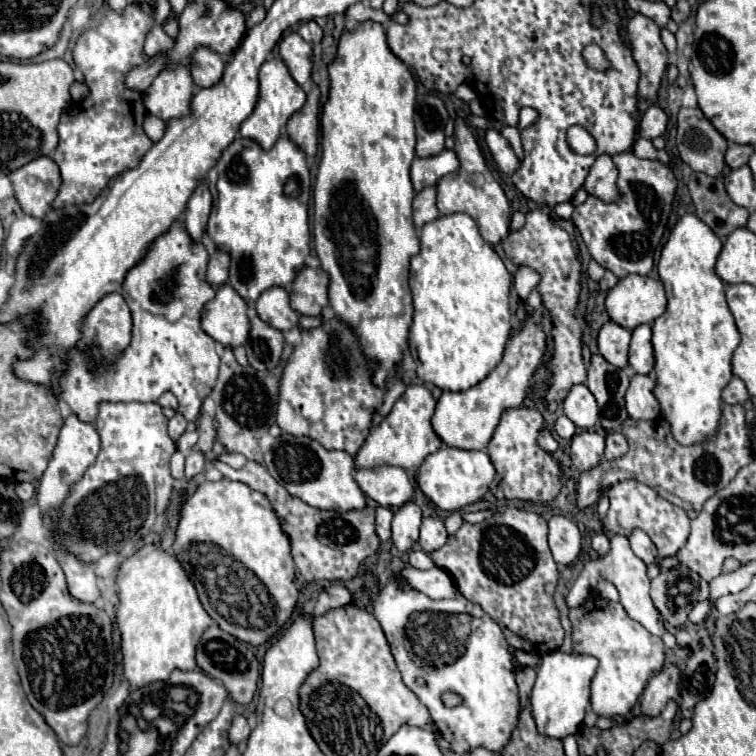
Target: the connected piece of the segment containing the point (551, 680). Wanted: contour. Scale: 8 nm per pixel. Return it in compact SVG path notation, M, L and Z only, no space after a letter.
M553 650L543 656L541 666L537 668L537 680L531 692L531 708L533 718L537 722L537 730L551 738L565 738L577 734L583 726L585 706L589 704L589 684L597 670L597 658L589 654L573 654Z

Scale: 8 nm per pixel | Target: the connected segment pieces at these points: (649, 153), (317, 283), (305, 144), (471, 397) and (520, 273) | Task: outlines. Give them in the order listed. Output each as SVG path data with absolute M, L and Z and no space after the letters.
M637 140L633 144L633 154L639 158L649 158L649 160L659 160L661 164L669 164L669 156L665 150L653 148L651 140Z
M321 268L299 270L291 288L291 308L305 316L321 316L323 308L329 306L327 300L329 274Z
M313 84L305 106L297 110L297 114L293 114L285 126L289 138L295 140L307 156L313 156L319 146L319 100L319 86Z
M527 316L523 326L511 340L507 342L503 360L475 386L463 392L443 392L435 416L431 420L433 430L437 436L447 444L463 450L483 450L489 444L489 438L493 436L493 430L499 422L499 416L507 408L517 408L523 404L529 392L529 384L533 380L533 374L537 372L537 366L541 364L547 350L547 336L543 328Z
M521 266L521 268L517 270L517 274L515 274L513 286L515 286L519 298L521 298L521 300L527 300L529 292L531 292L533 288L537 288L539 282L541 282L541 276L539 276L535 270L529 270L529 266Z

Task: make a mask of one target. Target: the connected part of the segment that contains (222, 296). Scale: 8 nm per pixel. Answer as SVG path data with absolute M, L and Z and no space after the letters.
M225 284L217 290L217 296L205 304L203 330L223 346L241 346L249 336L249 318L245 300Z

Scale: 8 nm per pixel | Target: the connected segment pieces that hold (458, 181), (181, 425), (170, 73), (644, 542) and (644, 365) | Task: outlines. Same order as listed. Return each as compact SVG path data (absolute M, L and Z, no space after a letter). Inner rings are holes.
M461 118L455 120L455 136L453 138L455 138L455 152L461 160L461 166L457 172L439 180L439 184L437 184L437 208L441 214L453 214L453 212L469 214L477 222L481 236L489 244L495 246L509 234L511 212L509 212L507 196L505 196L503 188L493 180L491 170L487 168L471 130L467 128L467 124ZM459 148L475 148L475 150L459 150Z
M177 412L171 420L169 420L169 436L173 438L173 442L177 444L179 442L179 438L181 438L181 434L187 430L187 420Z
M171 66L153 80L149 90L145 90L145 106L163 122L169 122L169 118L183 118L189 114L193 88L195 84L189 68Z
M633 530L629 534L629 544L631 544L631 550L645 562L645 564L651 564L655 558L657 558L657 548L655 544L651 542L651 538L643 532L643 530Z
M643 324L633 330L633 340L631 340L631 348L629 348L629 366L637 374L649 374L655 366L649 324Z

